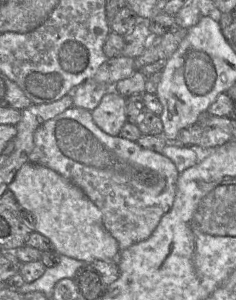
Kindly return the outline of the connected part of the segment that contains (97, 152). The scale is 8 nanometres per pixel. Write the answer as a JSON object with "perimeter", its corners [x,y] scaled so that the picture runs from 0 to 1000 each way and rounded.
{"perimeter":[[[318,353],[157,427],[119,540],[212,560],[335,623],[428,700],[436,747],[500,803],[508,837],[640,787],[691,717],[729,690],[763,580],[742,547],[686,510],[606,493],[576,470],[504,450],[449,447],[398,410],[386,370]]]}

